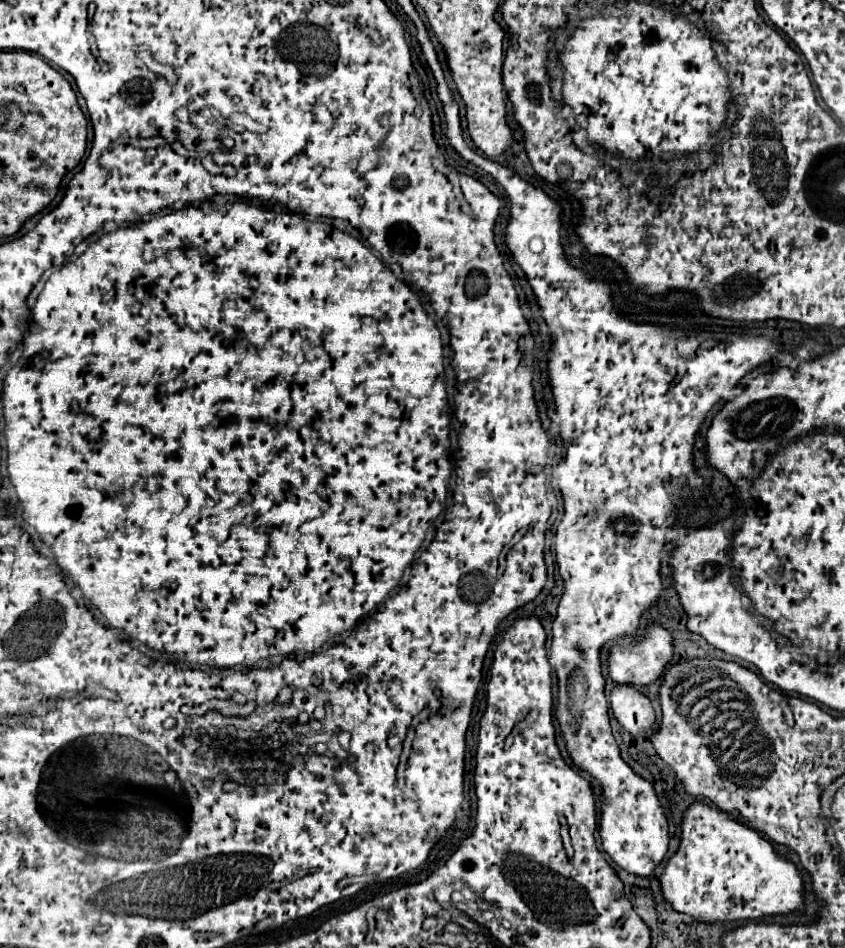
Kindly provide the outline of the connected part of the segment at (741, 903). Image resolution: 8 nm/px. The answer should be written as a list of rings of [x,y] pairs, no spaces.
[[[694,803],[684,813],[682,825],[682,847],[670,857],[662,877],[662,893],[670,901],[670,905],[688,913],[694,919],[704,921],[738,921],[738,919],[760,919],[764,915],[782,915],[804,909],[802,903],[802,877],[794,863],[778,855],[770,841],[760,837],[754,829],[736,823],[728,813],[722,813],[710,805]]]

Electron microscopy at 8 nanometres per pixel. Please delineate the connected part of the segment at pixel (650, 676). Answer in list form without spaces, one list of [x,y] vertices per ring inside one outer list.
[[[650,625],[646,631],[646,637],[636,645],[614,645],[610,647],[610,659],[608,659],[608,671],[614,683],[618,685],[634,685],[634,687],[648,687],[656,683],[670,661],[674,659],[674,637],[670,631],[666,631],[662,625]]]

